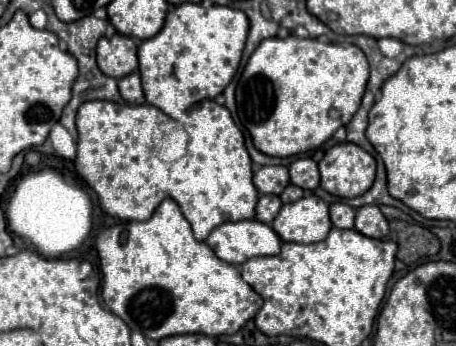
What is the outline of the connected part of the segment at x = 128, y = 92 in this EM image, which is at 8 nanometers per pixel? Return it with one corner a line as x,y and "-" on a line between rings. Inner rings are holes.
131,73
127,77
121,77
117,81
119,85
119,93
121,97
127,101
127,103
137,103
137,105
143,105
145,103
145,97
143,97
143,89
141,89
141,79
139,79
139,73

